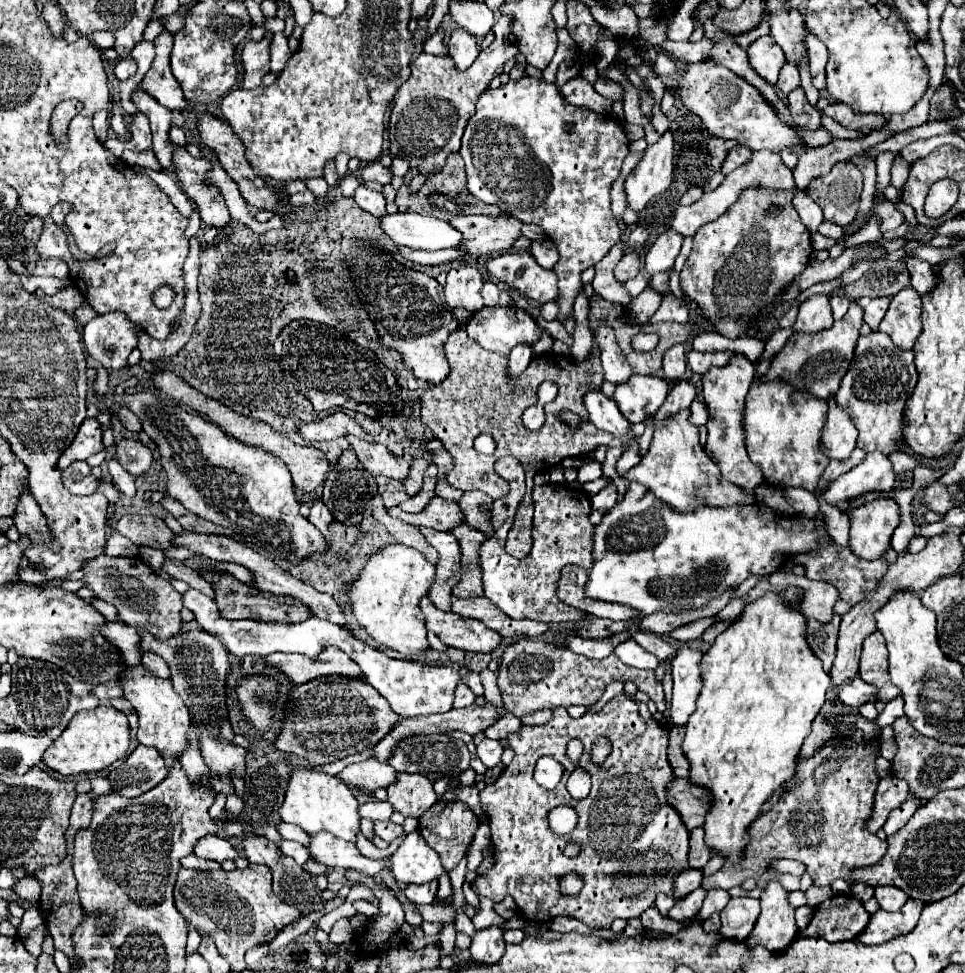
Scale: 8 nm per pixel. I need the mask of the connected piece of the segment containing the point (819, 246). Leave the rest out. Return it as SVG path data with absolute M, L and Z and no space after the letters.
M818 232L811 235L812 247L815 251L830 249L836 244L836 240L827 238L819 234Z

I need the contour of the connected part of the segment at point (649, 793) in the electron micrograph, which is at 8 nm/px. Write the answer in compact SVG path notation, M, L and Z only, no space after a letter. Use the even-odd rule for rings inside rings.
M626 694L614 696L600 712L590 712L578 720L570 718L568 712L562 708L552 712L554 716L550 722L542 726L522 724L518 732L508 734L508 748L514 750L514 760L510 762L510 766L504 768L504 772L494 784L486 786L480 792L482 808L484 814L488 814L488 826L492 830L494 866L486 874L476 876L472 886L478 896L486 896L492 902L502 902L506 896L512 896L520 916L536 924L544 924L558 916L570 916L582 920L592 930L610 928L616 918L630 920L640 916L644 910L648 910L654 904L656 894L672 892L674 878L684 868L688 868L688 830L680 820L680 816L676 814L676 810L666 802L666 784L674 778L666 758L668 732L654 718L642 718L638 714L636 702L632 702ZM600 736L610 738L612 754L606 758L602 766L594 766L590 762L590 748ZM572 738L578 738L584 744L584 752L578 764L574 764L566 756L566 744ZM542 756L552 756L564 766L564 776L554 790L544 790L532 778L534 760ZM578 766L592 776L592 792L584 800L570 798L566 790L566 780L572 774L572 770L576 770ZM556 806L570 806L578 814L576 828L566 836L554 834L548 826L548 812ZM570 840L582 844L580 856L572 860L564 856L564 848ZM570 870L580 874L584 880L584 888L580 890L578 896L564 896L558 886L564 872Z

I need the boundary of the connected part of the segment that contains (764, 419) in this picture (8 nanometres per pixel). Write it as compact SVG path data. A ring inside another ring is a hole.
M772 358L762 360L756 366L756 378L750 386L750 392L746 396L744 406L744 444L748 450L750 460L760 466L764 480L774 488L790 488L790 486L802 486L810 492L818 488L818 478L822 476L822 470L828 466L828 458L820 452L820 434L826 422L828 404L826 400L814 398L812 394L792 390L784 382L760 382L760 378L770 368Z

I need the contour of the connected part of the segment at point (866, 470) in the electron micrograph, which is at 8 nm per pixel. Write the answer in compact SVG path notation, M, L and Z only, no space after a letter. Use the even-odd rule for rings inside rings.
M868 452L866 458L856 468L834 480L822 496L826 502L834 504L840 500L860 496L864 492L872 490L890 492L892 488L894 488L894 470L890 458L886 454Z

